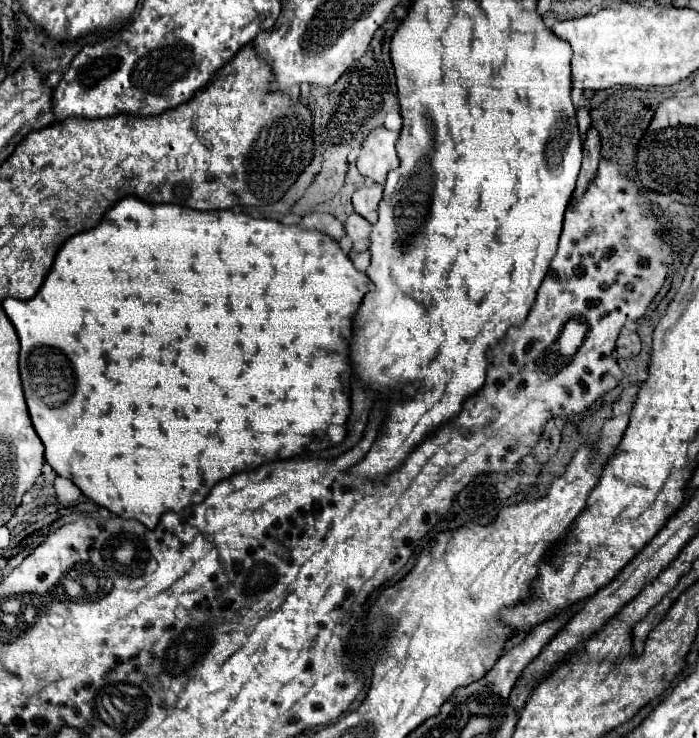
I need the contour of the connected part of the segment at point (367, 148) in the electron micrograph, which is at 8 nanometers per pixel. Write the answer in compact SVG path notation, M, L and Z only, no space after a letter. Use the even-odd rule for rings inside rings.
M377 127L373 129L367 139L363 141L361 155L357 159L357 169L361 175L373 179L375 183L385 183L385 177L391 169L399 167L395 143L397 143L397 133Z

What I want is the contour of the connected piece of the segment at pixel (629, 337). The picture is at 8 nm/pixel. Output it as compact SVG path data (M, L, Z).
M635 325L631 329L623 329L619 339L617 339L617 349L615 349L615 357L633 357L641 351L641 339L635 331Z

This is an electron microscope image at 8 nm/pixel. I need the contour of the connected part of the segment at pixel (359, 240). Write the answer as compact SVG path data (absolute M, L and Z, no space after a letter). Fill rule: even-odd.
M353 213L347 221L345 221L345 229L347 235L353 241L353 249L355 251L367 251L369 249L369 235L371 235L371 223L367 219L363 219L361 215Z

